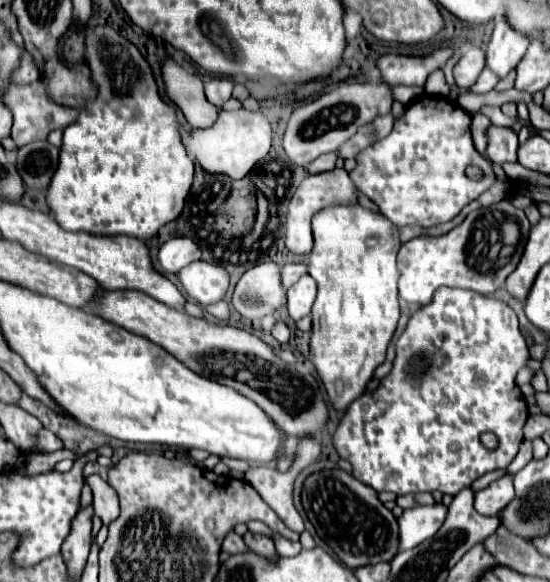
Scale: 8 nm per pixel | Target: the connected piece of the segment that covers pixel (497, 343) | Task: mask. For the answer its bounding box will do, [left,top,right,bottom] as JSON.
[331,289,529,495]

